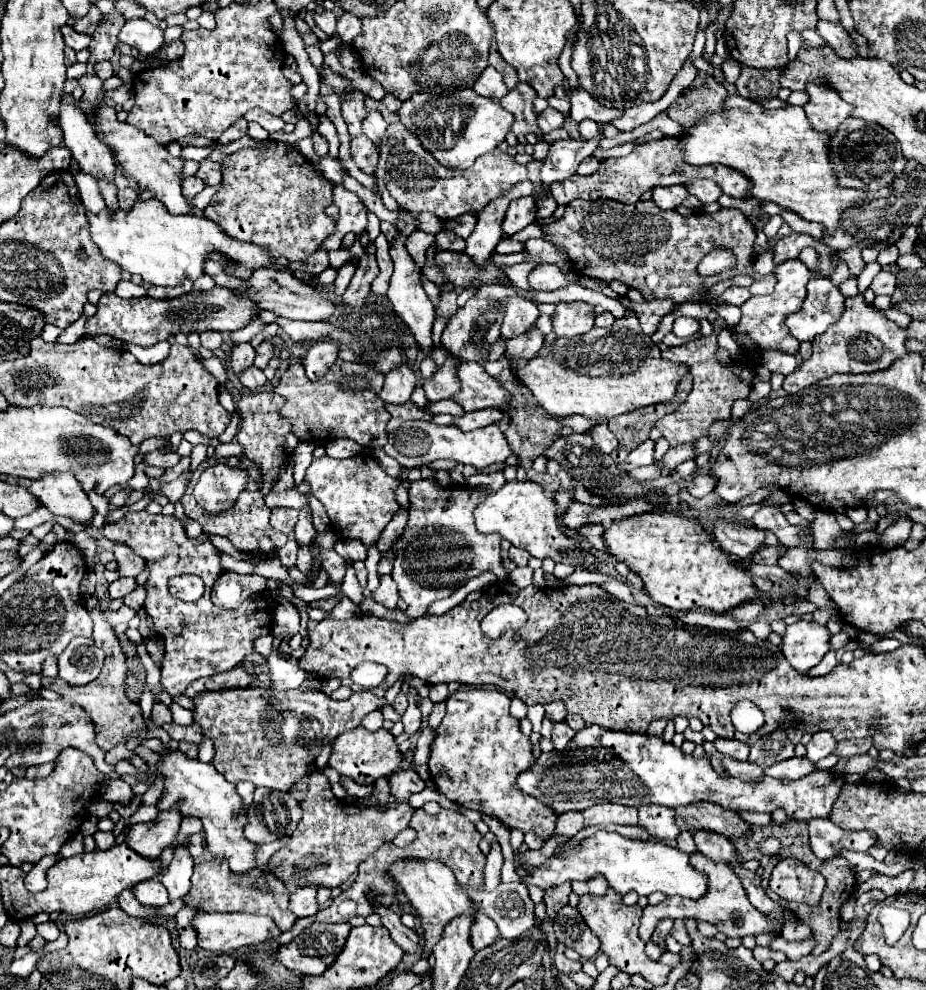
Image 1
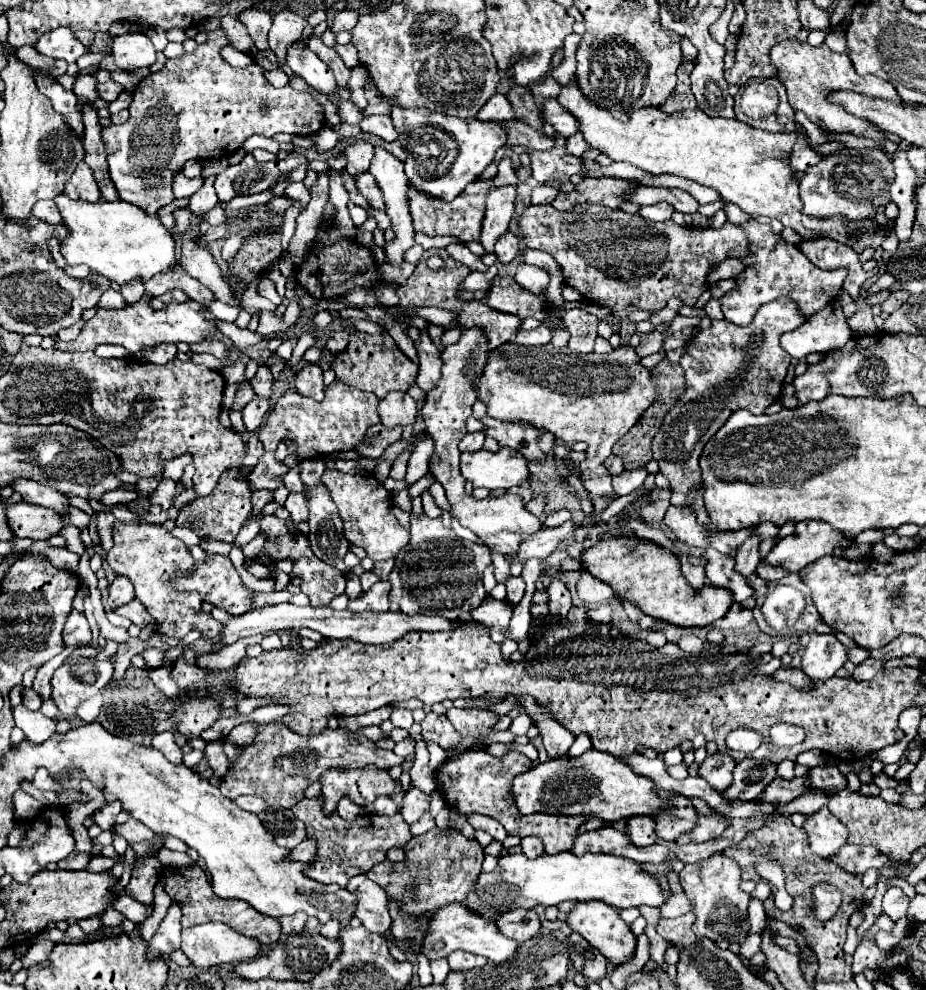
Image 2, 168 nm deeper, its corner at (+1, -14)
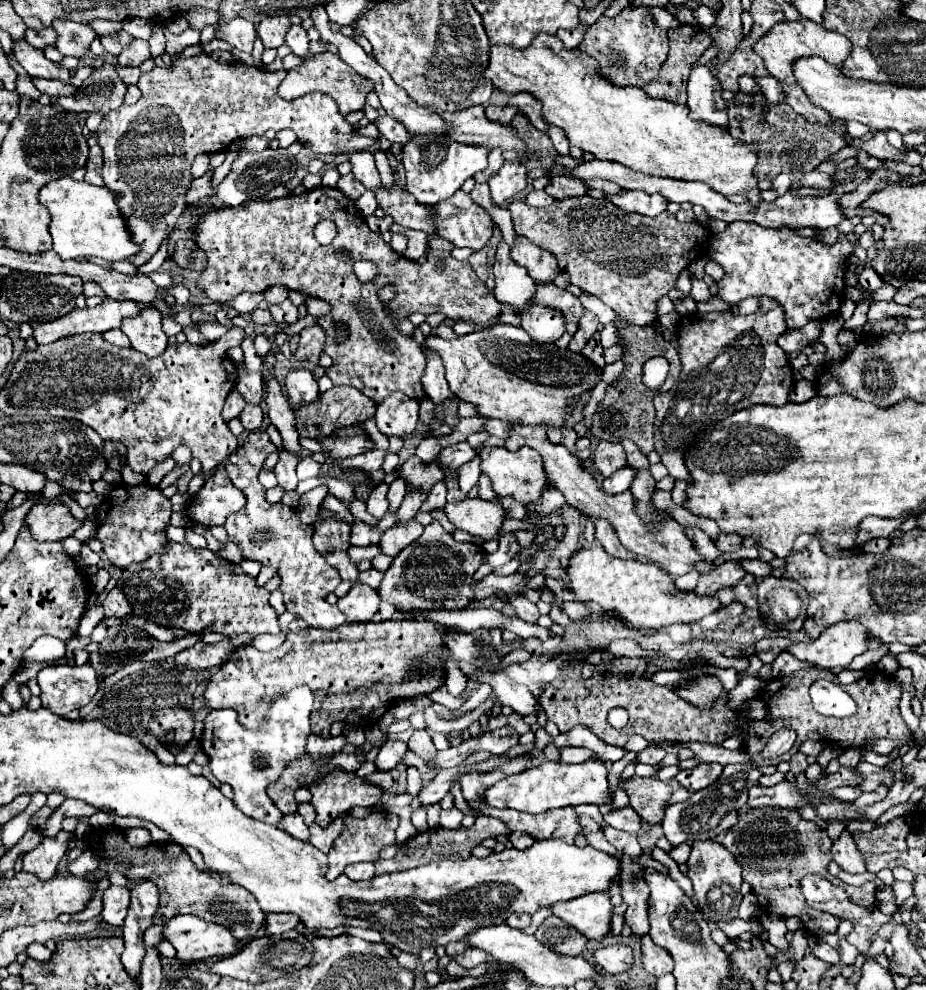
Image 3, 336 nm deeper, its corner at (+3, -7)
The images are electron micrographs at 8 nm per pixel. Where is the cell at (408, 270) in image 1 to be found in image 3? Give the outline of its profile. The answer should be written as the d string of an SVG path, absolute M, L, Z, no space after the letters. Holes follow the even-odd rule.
M436 353L426 355L426 371L422 375L422 385L424 385L424 393L434 403L442 403L442 401L454 397L446 383L446 377L444 377L444 365L442 365L440 357L436 357Z

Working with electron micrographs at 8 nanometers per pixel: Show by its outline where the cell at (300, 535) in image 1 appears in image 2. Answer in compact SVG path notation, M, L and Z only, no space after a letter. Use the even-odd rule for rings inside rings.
M290 492L290 494L288 494L288 500L286 500L286 504L284 504L284 508L292 514L292 520L294 520L294 522L308 520L304 494L300 494L300 492Z

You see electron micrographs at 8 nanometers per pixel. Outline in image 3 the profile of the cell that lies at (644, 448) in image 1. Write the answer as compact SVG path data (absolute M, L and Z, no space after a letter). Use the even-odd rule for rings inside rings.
M620 467L616 473L612 473L608 479L604 479L602 483L602 489L604 493L608 495L616 495L616 493L622 493L626 489L630 489L632 481L634 481L634 475L636 475L636 469L632 467Z

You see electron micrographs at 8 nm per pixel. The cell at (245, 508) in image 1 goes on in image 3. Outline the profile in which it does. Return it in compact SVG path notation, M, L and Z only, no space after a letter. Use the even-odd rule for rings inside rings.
M216 469L206 479L204 487L192 497L190 505L186 507L186 515L192 523L204 527L224 525L230 513L238 513L246 505L246 497L238 491L230 477Z

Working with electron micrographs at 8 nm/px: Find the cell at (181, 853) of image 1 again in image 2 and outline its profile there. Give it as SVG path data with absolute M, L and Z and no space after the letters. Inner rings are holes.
M172 904L166 918L162 920L158 932L154 934L154 938L148 942L148 950L146 950L146 960L156 960L156 958L162 958L162 956L168 956L172 954L174 950L180 948L180 916L182 916L182 910Z

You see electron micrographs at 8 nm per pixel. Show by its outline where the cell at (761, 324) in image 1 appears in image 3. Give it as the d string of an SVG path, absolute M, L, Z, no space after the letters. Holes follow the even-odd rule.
M760 297L756 313L734 317L730 313L692 313L678 323L678 353L682 373L668 393L654 397L656 423L654 445L662 463L674 479L692 485L692 475L684 465L684 453L698 433L728 415L752 405L784 405L794 385L794 369L776 339L784 333L784 311L776 301Z

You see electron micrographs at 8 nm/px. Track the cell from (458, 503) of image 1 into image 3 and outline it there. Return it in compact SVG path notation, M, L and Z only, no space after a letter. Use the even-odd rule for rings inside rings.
M464 543L464 555L448 549L444 545L418 547L408 545L400 555L394 557L394 563L384 573L384 579L378 587L380 597L392 603L398 611L406 613L410 609L466 609L474 603L474 591L482 589L482 581L474 583L476 569L484 563L484 551L474 543Z

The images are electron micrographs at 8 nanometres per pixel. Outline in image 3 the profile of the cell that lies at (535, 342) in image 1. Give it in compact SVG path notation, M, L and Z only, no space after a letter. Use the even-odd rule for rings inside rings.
M532 305L524 309L520 327L538 343L554 343L564 333L564 317L556 309Z

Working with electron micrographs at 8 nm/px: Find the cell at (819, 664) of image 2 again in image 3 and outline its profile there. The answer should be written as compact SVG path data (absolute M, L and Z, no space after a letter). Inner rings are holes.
M836 623L808 643L794 643L788 651L800 661L814 663L822 669L848 667L852 659L866 651L866 629L860 623Z

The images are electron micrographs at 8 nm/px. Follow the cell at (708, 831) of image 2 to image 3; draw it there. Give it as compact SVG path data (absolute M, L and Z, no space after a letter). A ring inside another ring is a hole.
M734 763L726 765L718 781L706 789L700 789L690 795L684 803L674 803L666 807L666 815L662 821L662 829L666 839L676 847L684 841L696 841L696 839L714 839L718 833L730 829L738 821L738 807L746 805L748 789L752 785L758 785L760 771L754 765ZM728 781L728 783L726 783Z

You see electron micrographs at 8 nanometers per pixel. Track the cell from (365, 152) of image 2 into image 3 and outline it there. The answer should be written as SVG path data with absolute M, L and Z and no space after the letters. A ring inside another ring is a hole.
M356 151L350 155L352 163L352 173L354 177L366 187L366 189L376 189L380 185L380 175L374 163L374 155L370 151Z

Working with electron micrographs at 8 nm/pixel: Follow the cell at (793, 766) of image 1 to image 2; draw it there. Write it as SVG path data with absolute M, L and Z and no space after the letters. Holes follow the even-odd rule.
M816 766L810 770L810 784L818 790L846 790L848 780L836 766Z

